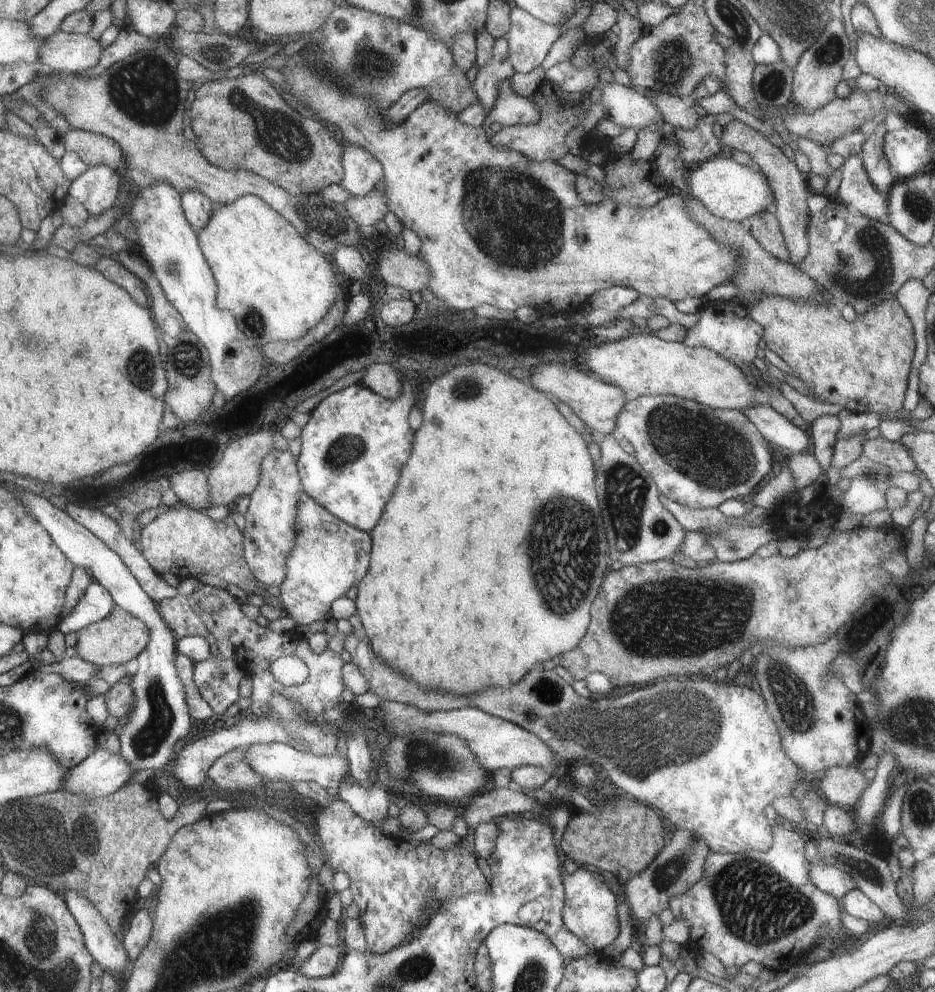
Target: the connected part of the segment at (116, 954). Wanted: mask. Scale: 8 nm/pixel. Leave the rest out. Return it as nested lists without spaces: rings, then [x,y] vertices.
[[[66,889],[62,896],[77,919],[84,933],[85,944],[94,955],[94,960],[101,964],[102,969],[121,971],[121,976],[126,976],[132,962],[123,942],[109,927],[106,919],[100,916],[97,908],[81,892]]]

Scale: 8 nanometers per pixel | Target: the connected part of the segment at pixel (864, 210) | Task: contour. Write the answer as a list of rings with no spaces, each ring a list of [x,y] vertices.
[[[855,154],[853,157],[845,159],[844,164],[840,168],[840,174],[842,174],[842,179],[837,192],[846,206],[875,221],[889,220],[889,202],[870,182],[860,156]]]

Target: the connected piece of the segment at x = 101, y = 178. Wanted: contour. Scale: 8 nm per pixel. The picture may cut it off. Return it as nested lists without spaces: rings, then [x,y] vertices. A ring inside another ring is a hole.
[[[96,165],[71,182],[68,196],[85,204],[88,212],[95,217],[117,204],[120,190],[118,172],[106,165]]]

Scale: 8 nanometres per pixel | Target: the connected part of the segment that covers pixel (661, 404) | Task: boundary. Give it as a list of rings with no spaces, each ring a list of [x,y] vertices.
[[[646,395],[628,400],[610,434],[637,457],[641,467],[656,481],[661,494],[688,508],[716,508],[728,498],[752,497],[754,486],[772,470],[768,442],[738,409],[710,408],[672,395]]]

